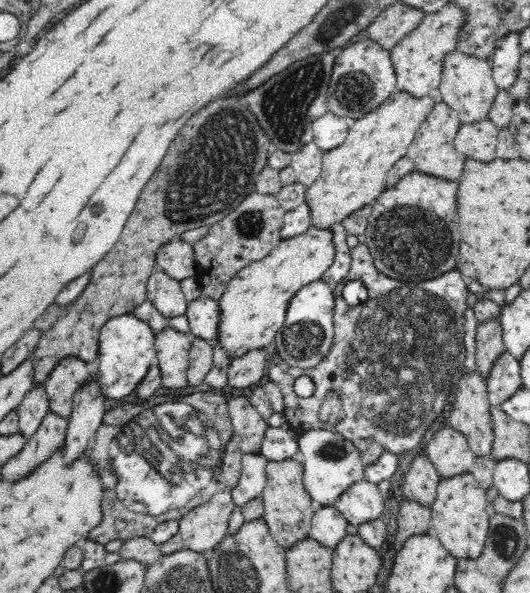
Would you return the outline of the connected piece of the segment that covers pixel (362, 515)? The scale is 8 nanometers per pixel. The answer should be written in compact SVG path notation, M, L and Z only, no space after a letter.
M360 481L351 484L333 506L347 519L348 524L358 526L379 518L385 510L385 499L378 484Z

